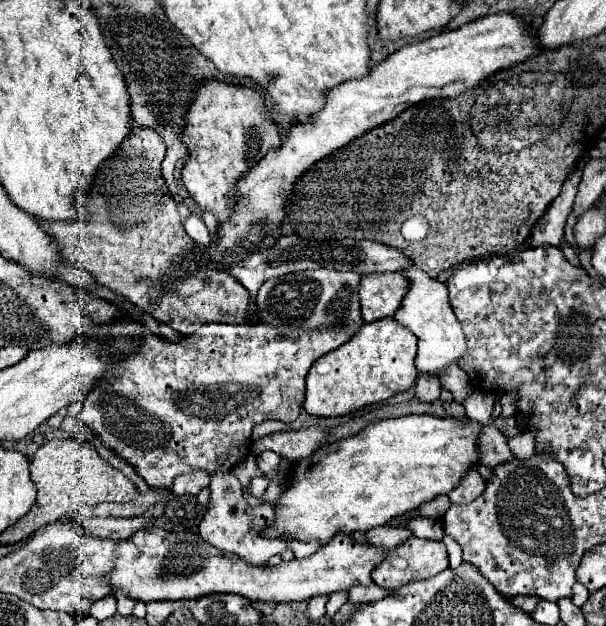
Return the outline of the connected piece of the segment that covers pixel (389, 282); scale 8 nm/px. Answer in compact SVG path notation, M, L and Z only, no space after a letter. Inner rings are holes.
M400 272L388 274L368 274L360 276L360 304L364 322L374 322L380 318L394 316L400 308L400 300L408 290L408 280Z

